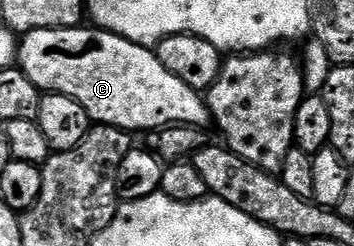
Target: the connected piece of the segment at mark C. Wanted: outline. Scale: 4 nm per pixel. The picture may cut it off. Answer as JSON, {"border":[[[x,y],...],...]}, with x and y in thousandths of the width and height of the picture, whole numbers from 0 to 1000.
{"border":[[[201,106],[192,122],[85,122],[54,171],[54,276],[119,374],[201,390],[223,407],[254,500],[333,512],[342,528],[429,537],[458,512],[588,516],[596,496],[590,431],[559,370],[542,366],[506,309],[472,293],[424,191],[395,187],[308,122]]]}

